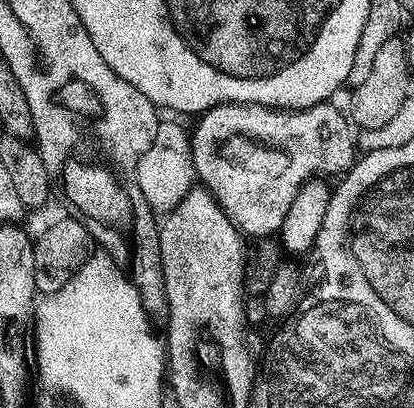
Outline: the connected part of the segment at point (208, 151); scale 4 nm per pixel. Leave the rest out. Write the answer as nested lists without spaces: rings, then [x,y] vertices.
[[[223,103],[221,107],[211,107],[197,120],[198,128],[192,131],[197,182],[208,184],[214,198],[222,204],[224,214],[233,221],[243,236],[270,237],[281,232],[284,217],[288,217],[288,209],[306,183],[315,177],[337,176],[354,166],[355,132],[345,114],[334,119],[328,108],[329,106],[319,105],[306,107],[303,111],[292,111],[264,107],[260,103]]]

